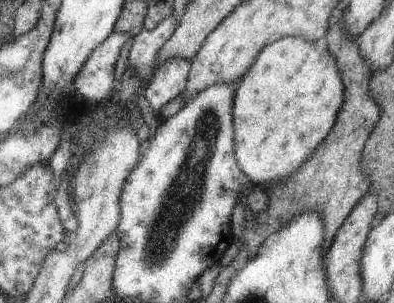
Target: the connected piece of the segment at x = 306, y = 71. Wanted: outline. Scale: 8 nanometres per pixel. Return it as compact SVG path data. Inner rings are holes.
M287 36L270 43L267 47L261 50L261 53L256 57L253 65L248 69L237 86L235 87L233 96L233 111L232 120L234 127L234 154L241 171L248 177L250 185L264 186L271 182L280 182L282 179L293 175L306 160L313 155L313 152L324 142L324 139L330 134L334 126L337 112L343 103L344 85L341 81L340 72L334 57L326 50L319 52L315 47L315 42L310 42L301 36Z

